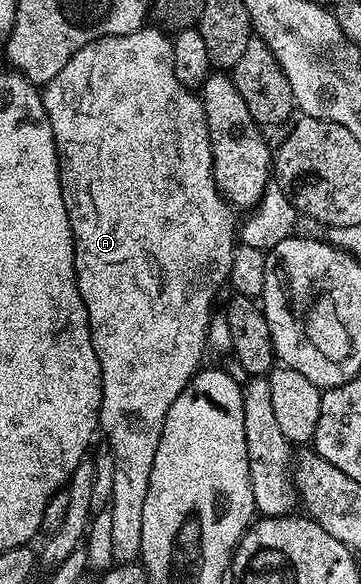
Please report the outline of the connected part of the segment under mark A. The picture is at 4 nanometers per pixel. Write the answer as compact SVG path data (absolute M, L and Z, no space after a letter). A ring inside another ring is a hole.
M144 27L138 29L136 33L129 35L117 35L116 37L103 37L99 41L89 43L53 75L53 79L48 81L42 90L45 111L49 115L49 127L53 127L53 139L55 140L55 150L59 156L59 178L61 179L61 195L65 199L65 211L69 215L71 230L75 236L75 282L79 284L79 294L87 308L87 322L91 324L91 342L93 351L101 363L101 403L99 404L99 429L101 433L107 436L106 445L109 452L113 455L113 491L111 492L111 504L109 508L113 515L113 557L119 563L131 563L139 557L141 551L141 515L145 508L145 495L149 491L149 471L153 471L153 459L157 455L157 443L161 443L161 431L165 427L165 415L169 415L169 407L173 407L173 399L181 395L181 391L191 381L191 378L199 372L203 357L203 348L207 345L207 328L211 325L211 304L215 301L215 296L219 293L219 284L226 282L231 275L231 264L237 244L237 221L235 225L236 210L223 200L219 193L219 188L215 185L215 176L213 175L213 155L211 154L211 144L209 143L209 127L207 126L207 116L203 110L203 102L192 90L181 84L177 75L173 71L173 41L168 34L164 33L158 27Z

